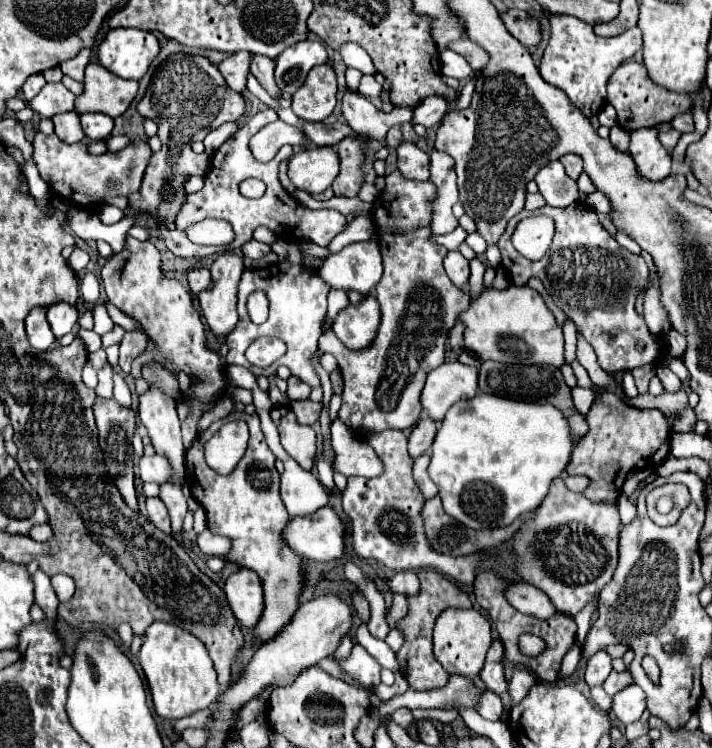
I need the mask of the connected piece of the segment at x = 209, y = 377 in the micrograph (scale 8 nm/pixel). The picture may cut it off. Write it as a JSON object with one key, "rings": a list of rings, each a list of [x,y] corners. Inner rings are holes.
{"rings":[[[127,240],[125,250],[113,255],[101,270],[101,278],[105,284],[107,298],[113,306],[127,312],[135,320],[139,320],[145,328],[145,332],[155,340],[155,344],[163,350],[167,362],[163,364],[167,370],[179,374],[189,374],[189,394],[195,390],[195,408],[191,410],[191,416],[183,422],[183,444],[189,446],[195,436],[195,424],[199,420],[201,402],[209,400],[215,392],[219,392],[225,386],[225,368],[221,364],[221,358],[217,352],[209,350],[205,346],[205,326],[199,318],[199,312],[193,306],[191,294],[177,282],[169,280],[161,274],[161,258],[159,250],[151,242],[139,240]],[[187,426],[191,426],[193,432],[187,432]]]}

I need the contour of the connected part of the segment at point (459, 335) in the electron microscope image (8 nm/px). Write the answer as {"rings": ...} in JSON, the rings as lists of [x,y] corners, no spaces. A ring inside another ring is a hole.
{"rings":[[[457,320],[457,324],[449,330],[449,348],[455,350],[457,354],[465,352],[465,342],[463,342],[463,330],[465,326],[461,326],[461,320]]]}

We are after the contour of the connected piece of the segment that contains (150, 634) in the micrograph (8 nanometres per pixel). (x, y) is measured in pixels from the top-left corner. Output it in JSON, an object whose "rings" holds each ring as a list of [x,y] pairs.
{"rings":[[[153,622],[147,628],[143,646],[139,650],[139,664],[153,696],[153,708],[161,718],[179,720],[191,716],[209,708],[219,696],[217,674],[205,644],[175,624]]]}

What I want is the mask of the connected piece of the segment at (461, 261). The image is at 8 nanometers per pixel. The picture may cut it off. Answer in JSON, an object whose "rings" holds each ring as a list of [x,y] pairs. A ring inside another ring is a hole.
{"rings":[[[449,252],[445,256],[445,272],[457,288],[463,288],[469,280],[469,262],[461,256],[461,252]]]}

